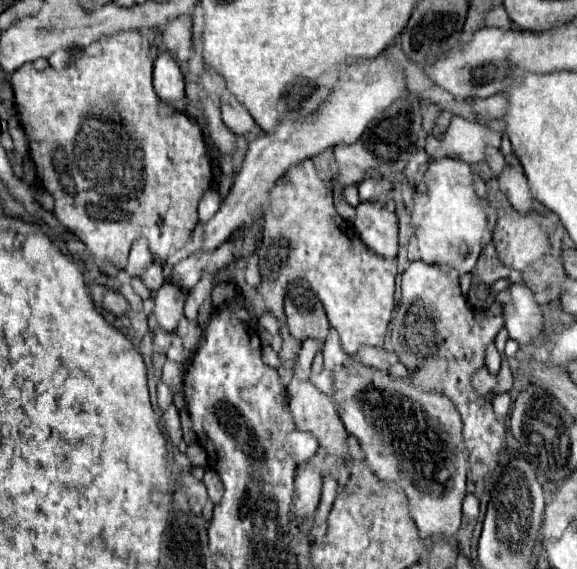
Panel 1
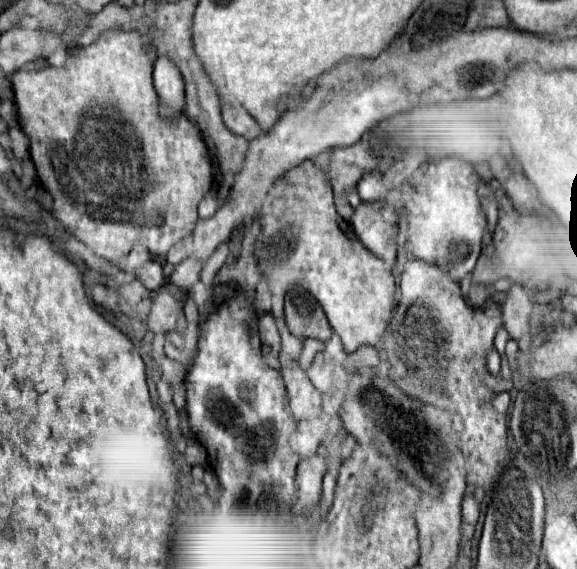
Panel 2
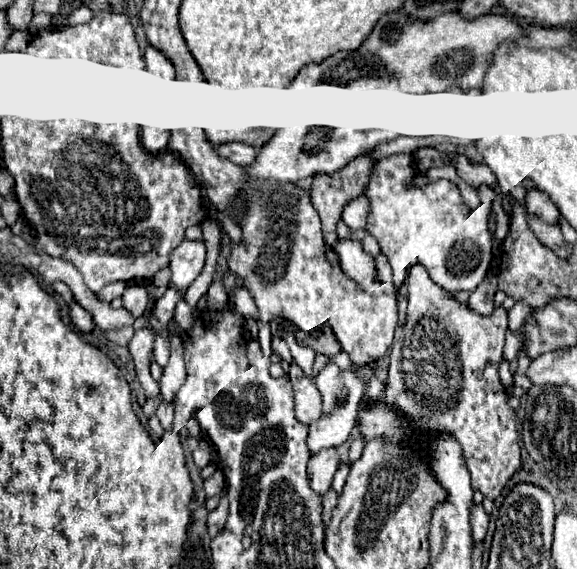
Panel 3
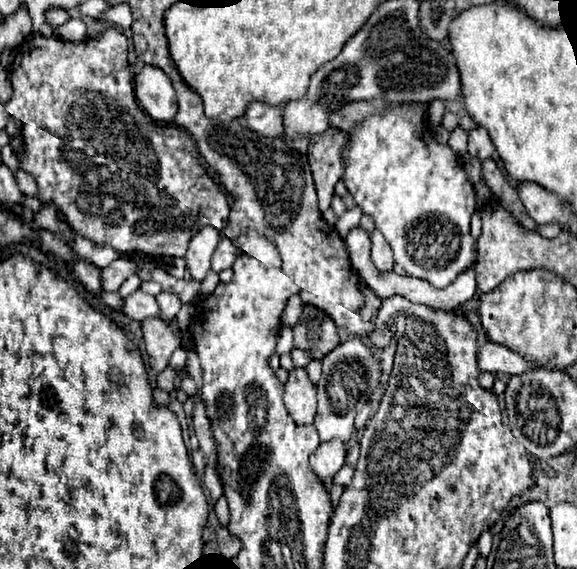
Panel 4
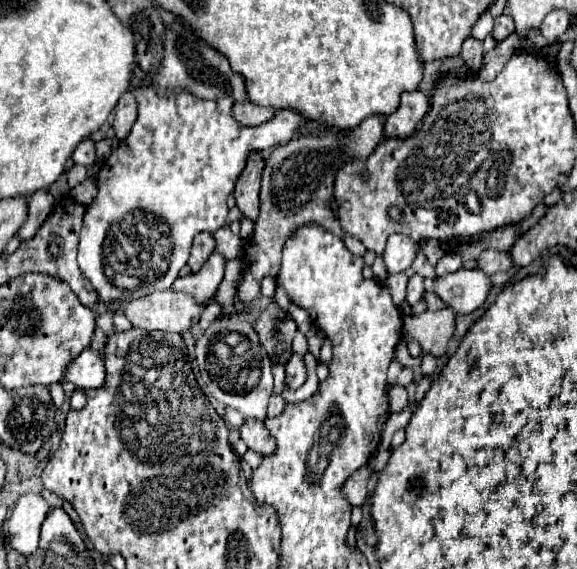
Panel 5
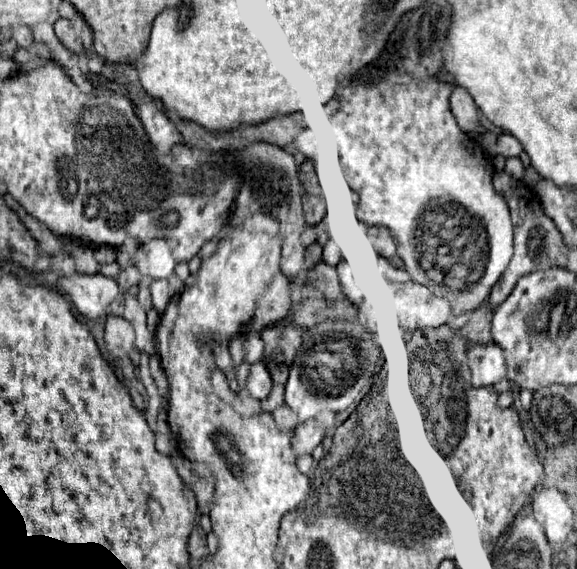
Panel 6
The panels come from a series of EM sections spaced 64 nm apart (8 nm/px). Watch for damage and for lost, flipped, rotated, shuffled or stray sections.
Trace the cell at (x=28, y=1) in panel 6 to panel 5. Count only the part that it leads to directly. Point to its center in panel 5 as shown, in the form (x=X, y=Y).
(x=528, y=4)

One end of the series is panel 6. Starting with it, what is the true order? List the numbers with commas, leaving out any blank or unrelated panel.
6, 5, 4, 3, 2, 1

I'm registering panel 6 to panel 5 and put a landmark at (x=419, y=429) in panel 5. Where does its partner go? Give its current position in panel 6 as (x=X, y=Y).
(x=140, y=436)

